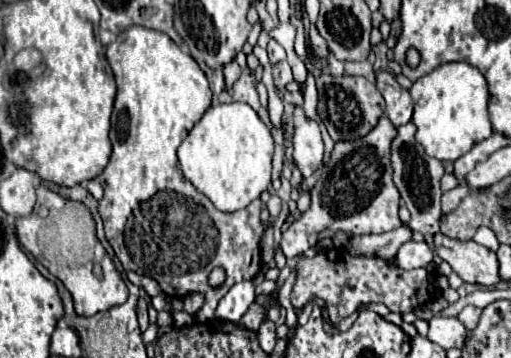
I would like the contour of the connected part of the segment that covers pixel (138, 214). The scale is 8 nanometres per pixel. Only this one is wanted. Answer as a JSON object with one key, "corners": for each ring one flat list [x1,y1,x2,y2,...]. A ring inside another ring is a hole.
{"corners":[[134,25,122,31,118,39,106,47,106,59,118,83,110,129,112,155,100,173,104,197,98,203,98,213,104,223,106,239,120,259,124,271,136,271,140,275,152,277,158,281,166,297,172,299,186,297,190,293,202,293,204,305,198,309,196,317,198,321,210,321,214,319,220,297,224,297,224,293,228,293,236,281,254,279,262,267,260,237,264,229,260,225,260,199,252,201,240,211,222,213,182,175,176,151,212,101,208,79,188,53,184,53,166,33],[214,267,226,269,226,283,218,289,208,285,208,273]]}

